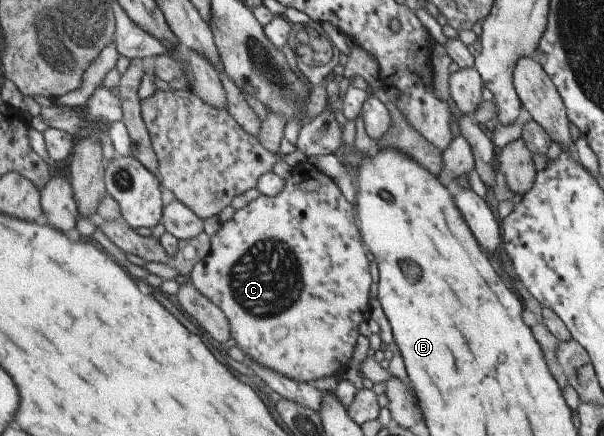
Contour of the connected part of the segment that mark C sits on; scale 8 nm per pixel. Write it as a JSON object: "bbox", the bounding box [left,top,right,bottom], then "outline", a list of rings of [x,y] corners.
{"bbox":[189,164,372,383],"outline":[[[304,164],[299,169],[287,170],[283,181],[284,186],[276,196],[268,198],[259,194],[246,206],[236,209],[230,220],[220,224],[219,230],[209,238],[208,254],[194,264],[194,268],[190,270],[189,280],[200,294],[203,294],[224,313],[229,324],[230,338],[236,342],[236,347],[244,355],[248,356],[250,360],[254,360],[256,364],[270,368],[290,380],[307,383],[310,380],[326,378],[326,376],[332,376],[336,373],[342,375],[346,371],[356,338],[358,338],[358,326],[367,319],[370,312],[368,286],[372,280],[369,272],[370,264],[366,259],[365,249],[357,231],[355,210],[350,202],[340,194],[336,183],[329,176],[322,174],[308,164]]]}

